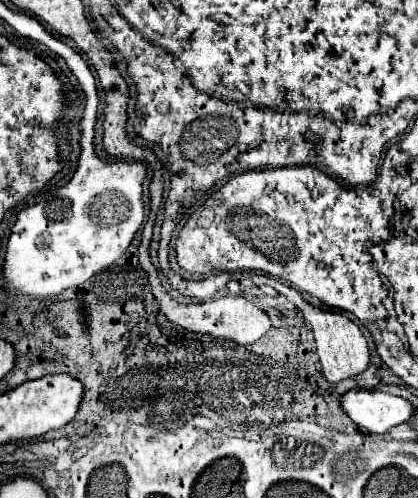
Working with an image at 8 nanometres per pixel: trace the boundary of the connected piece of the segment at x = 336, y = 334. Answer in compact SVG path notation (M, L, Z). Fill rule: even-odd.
M254 274L253 283L257 286L273 286L275 290L278 290L278 294L284 294L300 312L304 312L306 322L312 326L312 332L314 332L314 338L316 338L316 354L318 354L318 358L320 358L322 372L324 372L324 378L326 378L328 382L340 382L340 380L344 380L344 378L358 376L360 372L364 372L364 370L368 368L368 364L370 364L368 342L366 342L366 338L362 336L360 328L358 328L350 318L308 304L298 290L294 290L294 288L290 288L290 286L286 286L286 284L282 282Z

